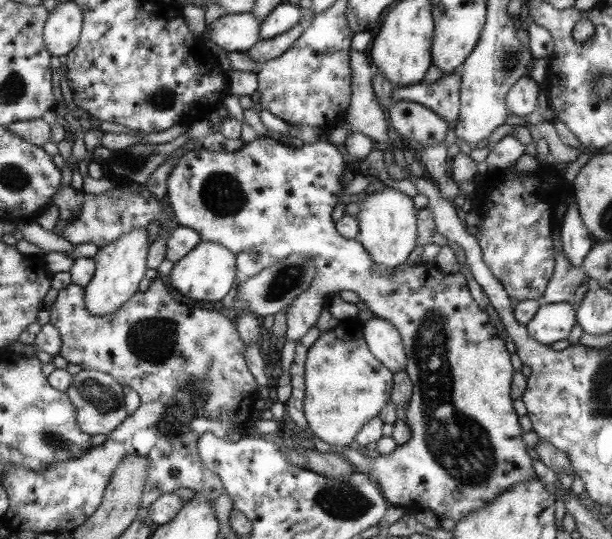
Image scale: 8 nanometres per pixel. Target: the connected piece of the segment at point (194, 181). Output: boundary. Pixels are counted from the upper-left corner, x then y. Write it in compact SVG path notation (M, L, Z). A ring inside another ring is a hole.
M265 136L246 143L240 150L230 152L210 152L201 146L188 151L188 153L182 155L176 161L173 171L167 178L166 197L171 205L174 218L180 225L197 230L198 234L201 234L201 240L221 243L222 246L233 251L237 257L237 270L245 278L256 276L262 269L276 265L278 261L284 260L290 254L303 254L313 260L317 267L317 276L311 282L311 287L298 295L290 305L290 309L286 311L287 331L285 332L285 336L287 340L294 340L294 342L300 340L310 328L316 325L320 312L326 308L326 301L342 290L356 292L362 302L369 306L374 316L390 321L397 328L397 331L401 334L407 356L407 367L405 370L409 374L413 384L412 398L406 410L401 415L402 419L410 427L412 438L403 446L397 446L396 450L391 454L379 456L376 459L368 458L364 454L359 454L358 450L351 450L349 447L343 448L341 456L353 464L356 472L365 475L370 474L370 478L373 478L377 482L382 492L384 492L385 497L392 505L399 506L401 509L407 509L411 513L415 513L421 509L432 510L439 520L450 518L450 520L458 523L473 512L473 510L484 508L487 504L493 502L496 497L517 486L518 483L522 483L526 479L530 481L530 479L534 479L534 476L536 476L536 472L532 468L532 458L526 452L527 445L520 438L522 436L522 430L520 430L520 422L518 422L519 416L514 412L512 398L510 398L510 382L512 382L512 376L514 376L514 366L510 364L510 354L508 354L508 350L504 346L506 342L498 336L499 332L496 332L496 328L492 324L488 324L488 320L490 320L488 314L482 312L476 306L476 302L470 298L470 290L468 290L466 278L462 276L462 273L446 274L437 270L433 262L427 264L409 264L409 262L403 262L402 265L393 268L394 273L390 274L390 276L386 275L386 273L383 275L382 273L373 273L371 269L373 259L369 251L362 246L362 243L358 239L350 240L344 238L337 229L337 226L334 226L334 220L332 220L334 206L339 203L338 200L343 195L342 188L340 188L340 174L343 174L347 170L346 168L345 155L341 153L336 145L332 145L328 140L310 144L306 143L302 148L296 148L279 143L272 137Z

